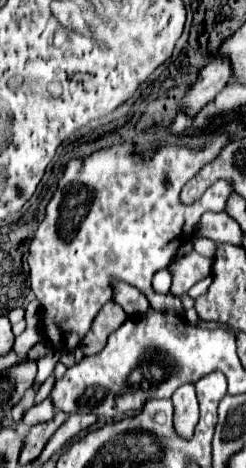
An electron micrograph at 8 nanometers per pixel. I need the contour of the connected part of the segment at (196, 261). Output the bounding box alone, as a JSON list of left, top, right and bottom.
[169,252,211,296]

